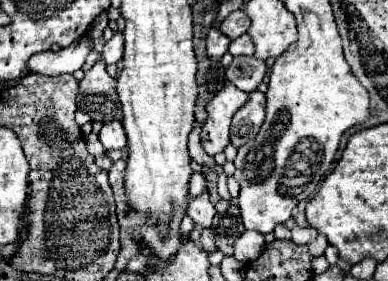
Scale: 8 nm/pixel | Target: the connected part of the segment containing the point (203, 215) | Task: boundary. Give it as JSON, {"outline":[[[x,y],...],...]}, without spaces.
{"outline":[[[202,192],[198,198],[192,198],[192,200],[190,200],[188,216],[194,220],[196,226],[210,228],[214,214],[216,214],[216,208],[214,208],[214,204],[208,200],[208,192]]]}

